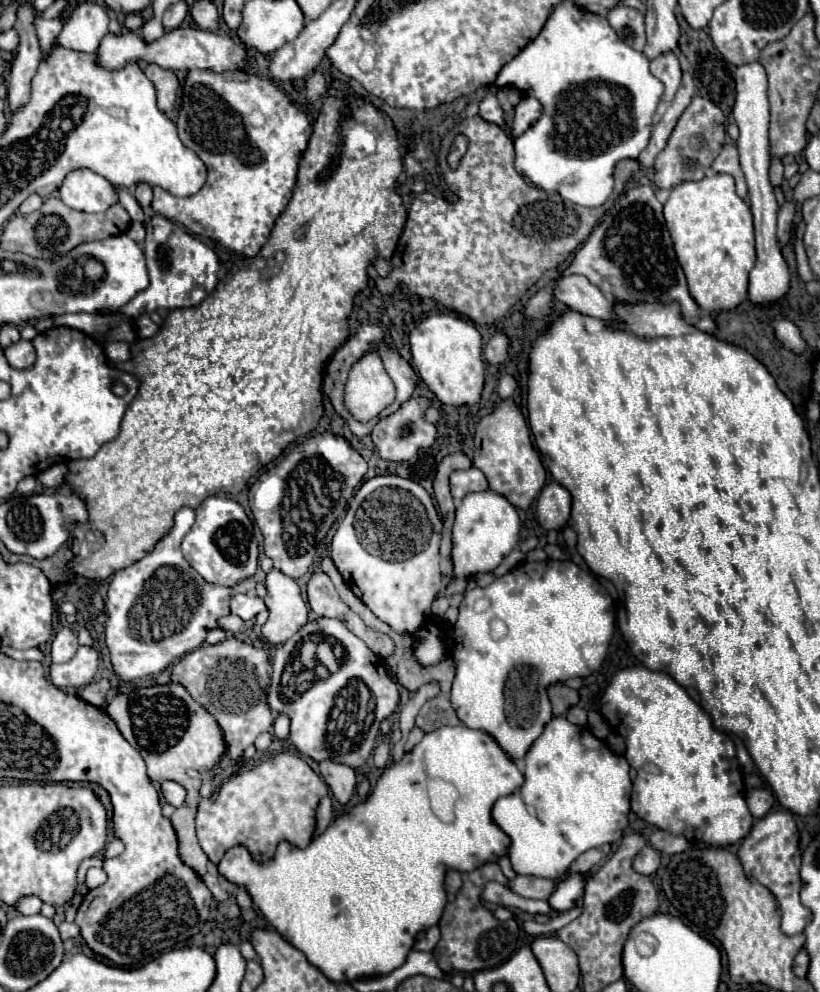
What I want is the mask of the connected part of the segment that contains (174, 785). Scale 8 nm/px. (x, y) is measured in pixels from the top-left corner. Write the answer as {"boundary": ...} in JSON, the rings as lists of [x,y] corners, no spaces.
{"boundary":[[[168,780],[168,782],[162,782],[162,796],[164,796],[164,800],[168,802],[168,804],[172,804],[172,806],[182,806],[182,802],[184,802],[184,798],[186,798],[186,790],[178,784],[178,782],[172,782],[172,780]]]}

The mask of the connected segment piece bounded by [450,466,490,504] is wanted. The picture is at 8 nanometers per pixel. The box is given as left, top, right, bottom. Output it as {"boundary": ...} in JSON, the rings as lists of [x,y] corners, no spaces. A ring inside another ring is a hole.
{"boundary":[[[470,468],[470,470],[458,470],[450,476],[450,486],[452,486],[452,496],[454,502],[460,504],[462,498],[470,492],[484,492],[488,490],[488,480],[486,476],[478,470],[478,468]]]}

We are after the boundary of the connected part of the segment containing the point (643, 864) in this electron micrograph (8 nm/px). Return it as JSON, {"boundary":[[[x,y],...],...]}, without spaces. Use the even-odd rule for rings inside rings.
{"boundary":[[[646,844],[646,846],[640,850],[638,858],[634,860],[634,870],[640,872],[640,874],[650,876],[650,874],[654,874],[658,868],[660,868],[660,854],[658,854],[650,844]]]}

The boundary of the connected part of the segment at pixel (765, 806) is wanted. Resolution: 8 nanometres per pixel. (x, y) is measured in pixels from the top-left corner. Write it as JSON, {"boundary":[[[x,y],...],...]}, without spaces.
{"boundary":[[[752,788],[752,790],[746,792],[746,802],[748,802],[748,808],[750,808],[752,816],[754,818],[762,818],[770,810],[774,798],[764,788]]]}

